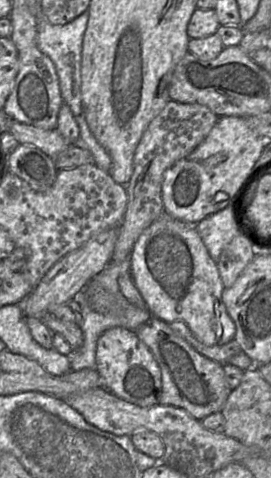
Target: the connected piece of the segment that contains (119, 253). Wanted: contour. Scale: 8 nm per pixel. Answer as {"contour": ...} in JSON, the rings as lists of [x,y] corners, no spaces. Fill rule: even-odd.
{"contour":[[[170,100],[150,122],[136,148],[133,174],[125,185],[127,204],[118,227],[112,263],[120,263],[130,258],[133,245],[139,235],[164,213],[162,182],[165,170],[188,156],[206,138],[218,118],[219,116],[204,105]]]}

